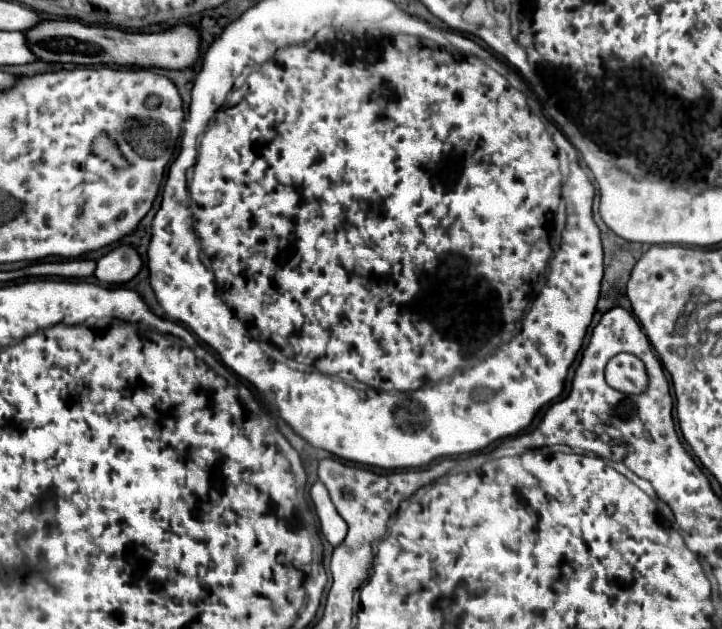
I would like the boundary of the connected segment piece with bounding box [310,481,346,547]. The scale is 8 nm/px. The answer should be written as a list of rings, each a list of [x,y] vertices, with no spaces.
[[[316,481],[312,487],[310,487],[310,497],[312,497],[312,503],[314,503],[314,509],[316,509],[316,515],[320,519],[320,531],[322,535],[326,537],[326,541],[332,545],[332,547],[338,547],[344,537],[346,537],[346,523],[344,519],[336,513],[330,497],[328,497],[328,491],[326,487]]]

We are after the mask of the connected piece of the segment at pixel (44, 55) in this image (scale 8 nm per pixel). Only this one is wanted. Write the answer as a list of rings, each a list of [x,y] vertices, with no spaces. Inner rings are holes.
[[[40,21],[26,33],[28,49],[38,61],[50,63],[76,63],[76,65],[136,65],[136,67],[162,67],[186,69],[198,57],[200,37],[196,29],[178,25],[162,33],[130,33],[120,29],[104,29],[96,25],[82,25],[78,21]]]

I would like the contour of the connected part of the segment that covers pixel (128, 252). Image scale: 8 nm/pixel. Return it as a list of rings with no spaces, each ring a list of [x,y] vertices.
[[[120,245],[110,253],[106,253],[96,263],[94,277],[102,285],[122,285],[130,281],[140,271],[140,267],[142,267],[142,261],[138,253],[128,245]]]

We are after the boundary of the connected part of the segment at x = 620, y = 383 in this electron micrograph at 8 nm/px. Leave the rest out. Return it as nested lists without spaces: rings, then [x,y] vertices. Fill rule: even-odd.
[[[618,353],[606,365],[606,383],[624,395],[640,395],[648,389],[648,373],[636,355]]]

